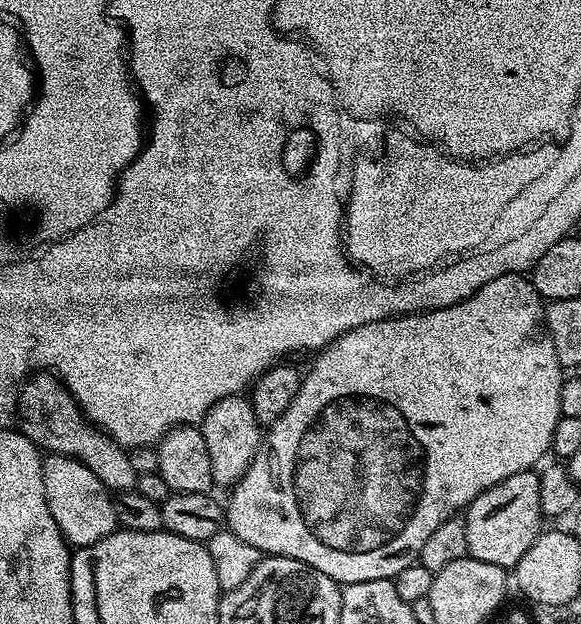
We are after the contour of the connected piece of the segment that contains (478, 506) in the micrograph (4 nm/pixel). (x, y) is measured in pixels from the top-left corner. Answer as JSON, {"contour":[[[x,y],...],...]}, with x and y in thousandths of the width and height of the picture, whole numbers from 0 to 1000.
{"contour":[[[902,753],[886,756],[886,763],[873,763],[873,769],[826,792],[799,819],[797,829],[804,840],[806,893],[871,910],[888,909],[900,885],[914,878],[935,849],[926,761],[917,753]]]}

